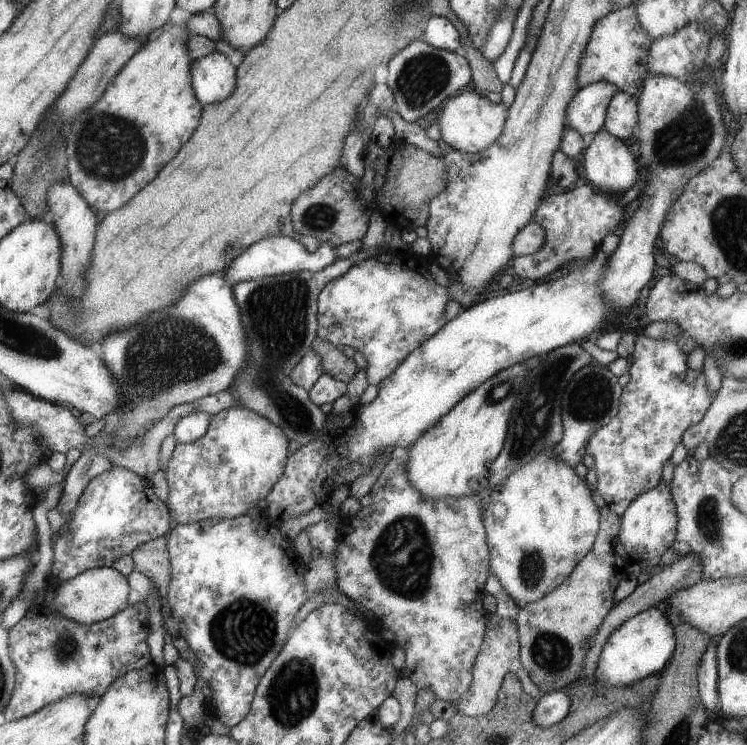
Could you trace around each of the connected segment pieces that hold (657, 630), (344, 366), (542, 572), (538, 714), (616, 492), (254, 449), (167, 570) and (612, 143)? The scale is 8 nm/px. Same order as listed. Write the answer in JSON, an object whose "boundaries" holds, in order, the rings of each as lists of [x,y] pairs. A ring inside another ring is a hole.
{"boundaries":[[[[657,606],[650,607],[626,619],[626,622],[610,635],[601,650],[597,670],[593,676],[605,687],[624,688],[633,685],[646,676],[663,672],[664,666],[668,666],[668,662],[672,660],[676,648],[677,639],[672,623]]],[[[322,341],[312,350],[319,356],[323,372],[332,375],[339,381],[348,383],[359,371],[354,359],[346,357],[342,348],[328,341]]],[[[553,447],[540,451],[528,464],[516,469],[501,485],[488,488],[481,496],[492,555],[489,572],[496,576],[502,588],[516,601],[520,609],[544,598],[568,580],[570,573],[596,544],[601,510],[594,504],[586,480],[578,477],[568,463],[558,459],[553,454]]],[[[564,691],[547,692],[533,710],[533,721],[544,728],[562,722],[569,713],[571,700]]],[[[637,334],[621,412],[589,438],[585,452],[595,460],[595,490],[618,515],[624,514],[642,493],[661,484],[664,464],[682,444],[686,429],[700,422],[713,404],[716,392],[706,387],[703,369],[692,370],[686,365],[688,355],[682,351],[683,345],[680,336],[664,340]]],[[[232,407],[218,414],[212,415],[209,418],[209,430],[204,437],[198,441],[189,443],[178,443],[173,450],[172,456],[170,457],[169,463],[165,466],[166,480],[169,486],[168,500],[165,501],[169,510],[172,510],[176,515],[174,518],[174,524],[187,525],[202,521],[217,519],[231,519],[234,517],[240,517],[246,514],[250,508],[257,506],[258,500],[262,500],[270,494],[273,490],[273,486],[281,480],[285,472],[285,466],[287,464],[286,458],[288,456],[288,435],[281,429],[280,426],[274,424],[265,415],[259,415],[257,411],[247,409],[246,407]]],[[[167,536],[158,537],[145,545],[137,546],[131,556],[135,562],[135,568],[152,580],[157,590],[161,592],[159,598],[166,600],[171,581],[171,556],[167,549]]],[[[604,130],[592,136],[591,142],[583,152],[582,159],[584,174],[586,174],[590,184],[613,197],[624,195],[626,191],[634,186],[641,167],[638,159],[630,153],[629,146],[626,143],[610,134],[609,131]]]]}

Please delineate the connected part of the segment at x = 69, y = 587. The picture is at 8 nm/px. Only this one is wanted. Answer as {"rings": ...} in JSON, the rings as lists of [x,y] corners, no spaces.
{"rings":[[[98,567],[80,573],[54,590],[46,590],[41,609],[52,611],[83,625],[93,625],[121,612],[128,605],[130,589],[127,578],[116,569]]]}

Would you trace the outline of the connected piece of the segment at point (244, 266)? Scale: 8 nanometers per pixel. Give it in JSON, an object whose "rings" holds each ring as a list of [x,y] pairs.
{"rings":[[[289,236],[266,237],[261,241],[250,245],[222,274],[226,280],[232,280],[232,284],[253,281],[262,277],[275,277],[302,271],[318,272],[328,265],[340,260],[336,255],[335,247],[329,243],[320,244],[316,252],[309,252],[304,245]]]}

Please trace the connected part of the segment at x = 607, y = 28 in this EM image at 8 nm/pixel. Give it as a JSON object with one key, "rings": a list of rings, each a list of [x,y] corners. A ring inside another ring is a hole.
{"rings":[[[628,5],[602,17],[594,25],[585,56],[580,62],[580,86],[600,81],[614,83],[620,91],[637,96],[649,76],[649,50],[655,38],[641,25],[637,6]]]}

